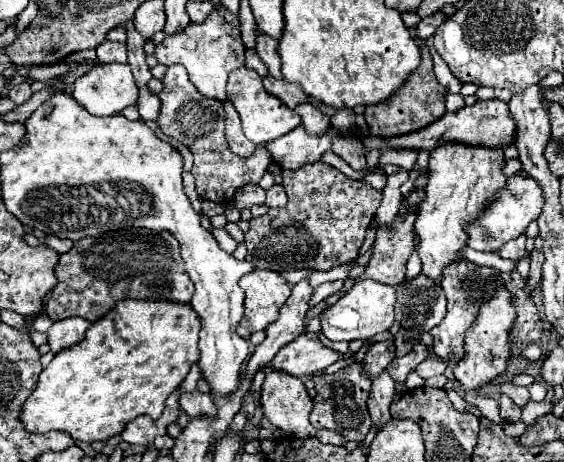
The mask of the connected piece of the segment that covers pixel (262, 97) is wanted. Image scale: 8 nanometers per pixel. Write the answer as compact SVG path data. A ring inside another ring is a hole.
M250 67L236 69L228 75L228 99L234 103L234 107L240 115L244 135L256 145L274 141L300 125L300 115L296 115L290 107L286 107L278 97L264 91L262 77Z

